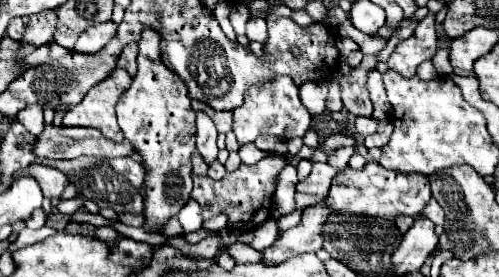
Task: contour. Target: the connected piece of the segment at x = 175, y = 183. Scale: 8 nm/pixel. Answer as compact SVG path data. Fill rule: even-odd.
M147 26L139 40L137 74L131 86L123 92L117 106L119 128L125 138L143 156L147 170L145 178L145 230L157 230L171 216L177 216L189 200L191 184L191 154L195 150L195 112L183 80L169 70L161 60L161 34Z

